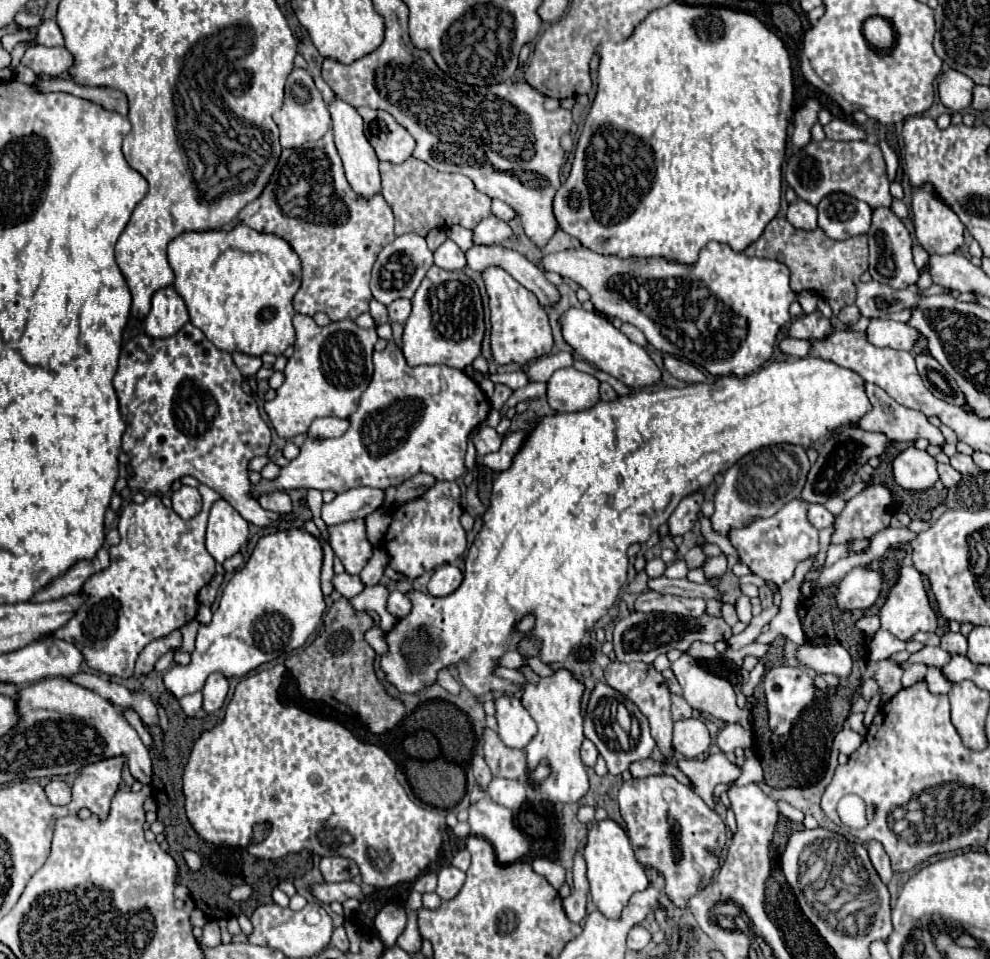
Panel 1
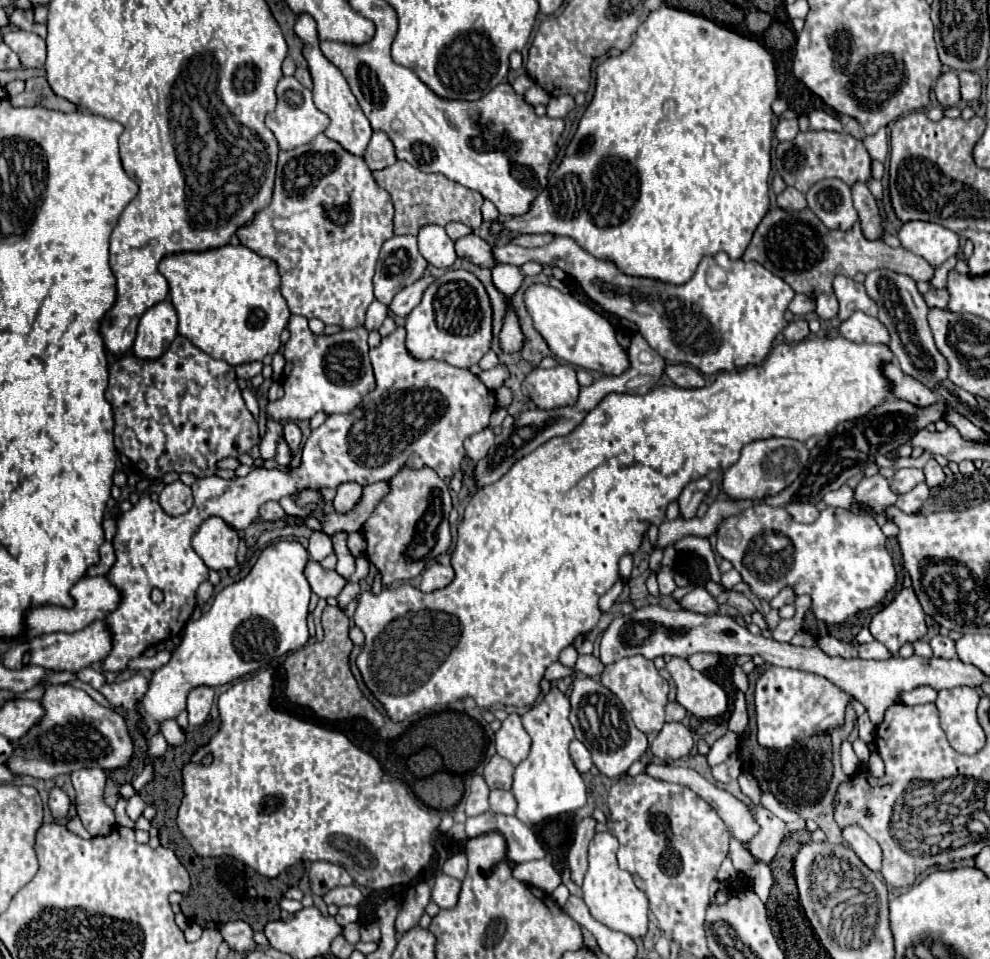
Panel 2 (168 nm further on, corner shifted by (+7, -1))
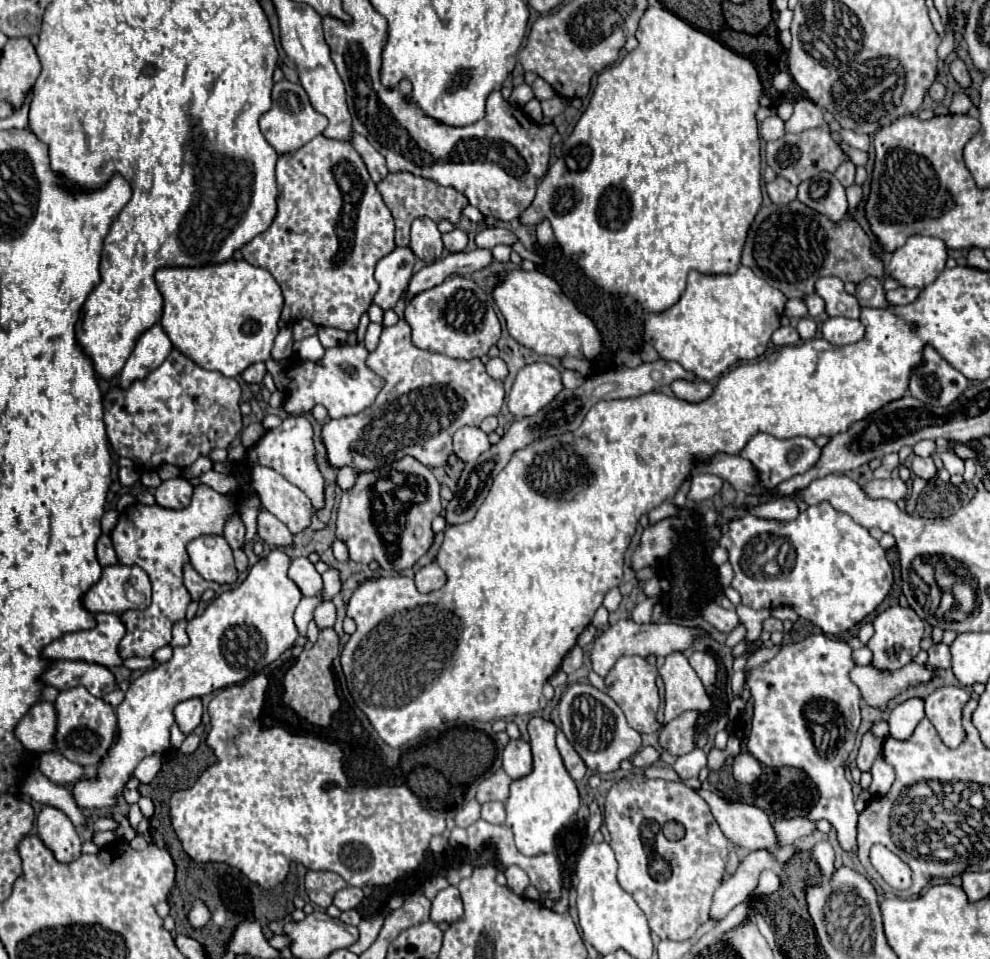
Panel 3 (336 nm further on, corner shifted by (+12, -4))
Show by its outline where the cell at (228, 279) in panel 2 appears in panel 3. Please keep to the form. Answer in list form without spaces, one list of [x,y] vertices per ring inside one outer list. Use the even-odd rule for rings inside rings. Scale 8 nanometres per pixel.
[[[229,259],[207,267],[163,267],[155,273],[155,281],[165,299],[163,331],[169,335],[173,347],[199,367],[237,377],[249,365],[271,359],[283,295],[267,269]]]

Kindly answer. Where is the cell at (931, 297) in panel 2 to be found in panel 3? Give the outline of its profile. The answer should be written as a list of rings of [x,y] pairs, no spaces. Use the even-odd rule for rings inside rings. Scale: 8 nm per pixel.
[[[897,287],[895,291],[887,291],[885,297],[887,301],[891,301],[893,305],[905,305],[905,303],[913,303],[913,299],[917,299],[919,289],[905,289],[905,287]]]

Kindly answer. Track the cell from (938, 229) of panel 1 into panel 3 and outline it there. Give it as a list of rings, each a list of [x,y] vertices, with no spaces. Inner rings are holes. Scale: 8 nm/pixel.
[[[913,235],[901,249],[893,253],[889,277],[903,287],[925,289],[945,269],[947,247],[937,237]]]

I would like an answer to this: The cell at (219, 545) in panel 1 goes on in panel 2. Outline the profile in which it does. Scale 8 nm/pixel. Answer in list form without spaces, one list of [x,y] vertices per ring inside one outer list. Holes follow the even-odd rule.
[[[220,516],[206,518],[192,538],[192,548],[210,570],[222,572],[236,566],[240,536]]]

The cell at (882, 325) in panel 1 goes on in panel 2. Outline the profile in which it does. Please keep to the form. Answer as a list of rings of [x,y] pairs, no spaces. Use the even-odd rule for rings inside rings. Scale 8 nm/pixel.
[[[854,312],[850,320],[840,324],[840,334],[856,344],[862,342],[878,342],[878,344],[890,344],[888,328],[874,316],[866,316],[864,312]]]

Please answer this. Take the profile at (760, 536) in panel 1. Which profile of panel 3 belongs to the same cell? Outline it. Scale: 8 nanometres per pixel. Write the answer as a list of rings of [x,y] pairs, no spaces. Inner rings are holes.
[[[829,501],[807,507],[807,511],[787,523],[745,515],[723,529],[719,545],[729,551],[729,563],[735,571],[731,587],[741,593],[743,605],[751,609],[775,609],[789,605],[799,617],[811,621],[829,635],[843,633],[861,623],[871,611],[877,609],[893,585],[891,565],[879,541],[873,539],[869,531],[857,525],[849,515],[835,511]]]

